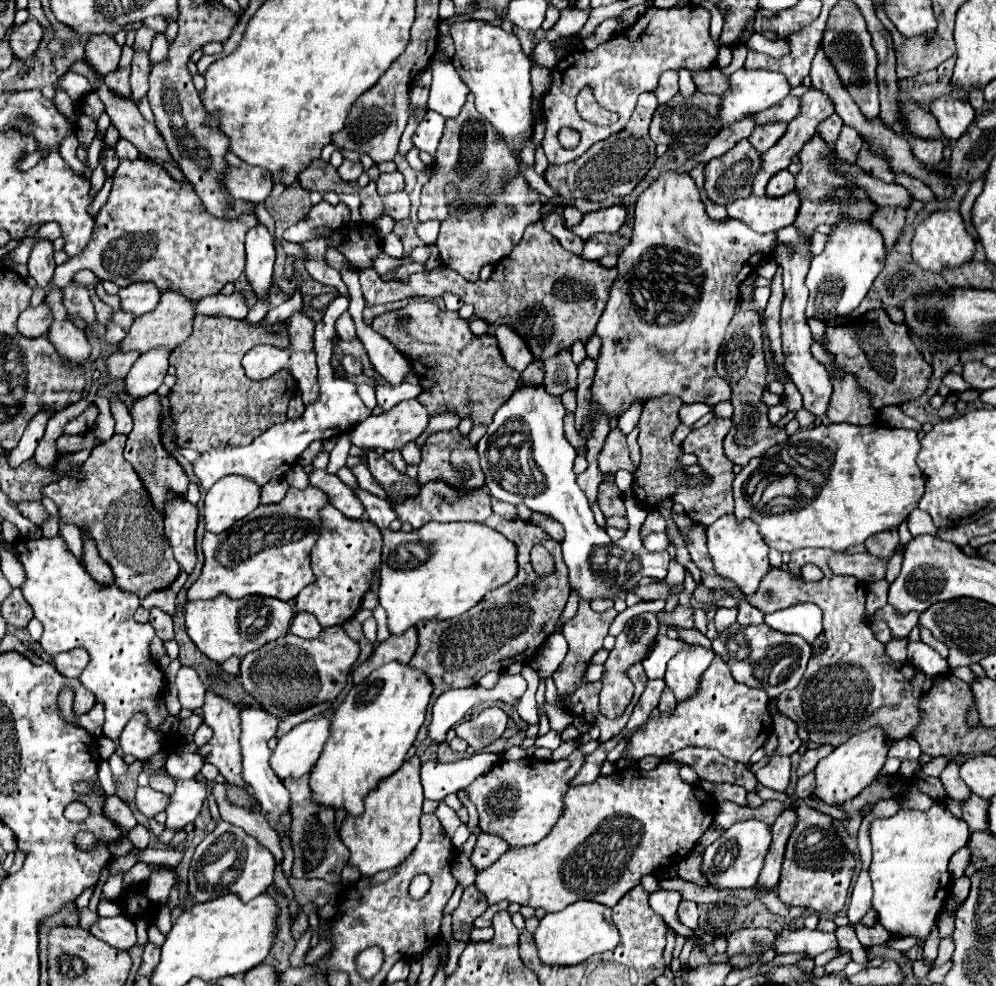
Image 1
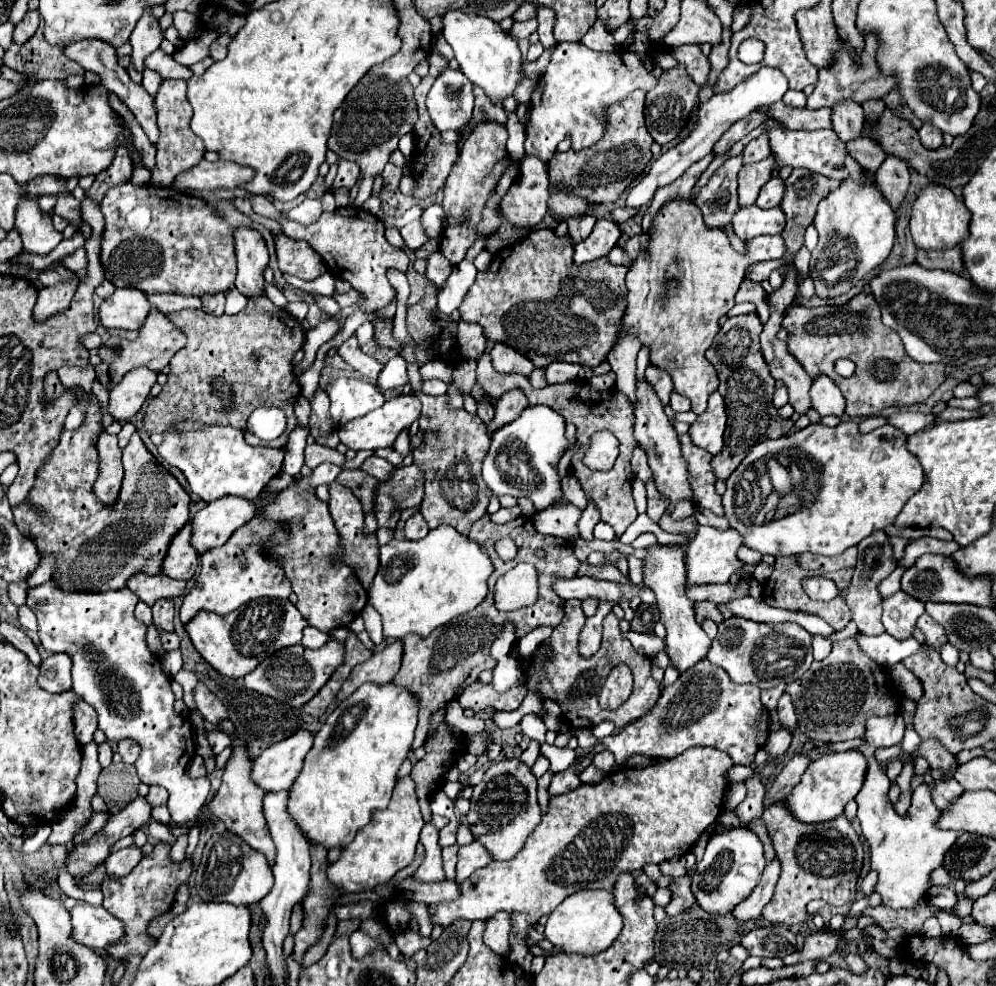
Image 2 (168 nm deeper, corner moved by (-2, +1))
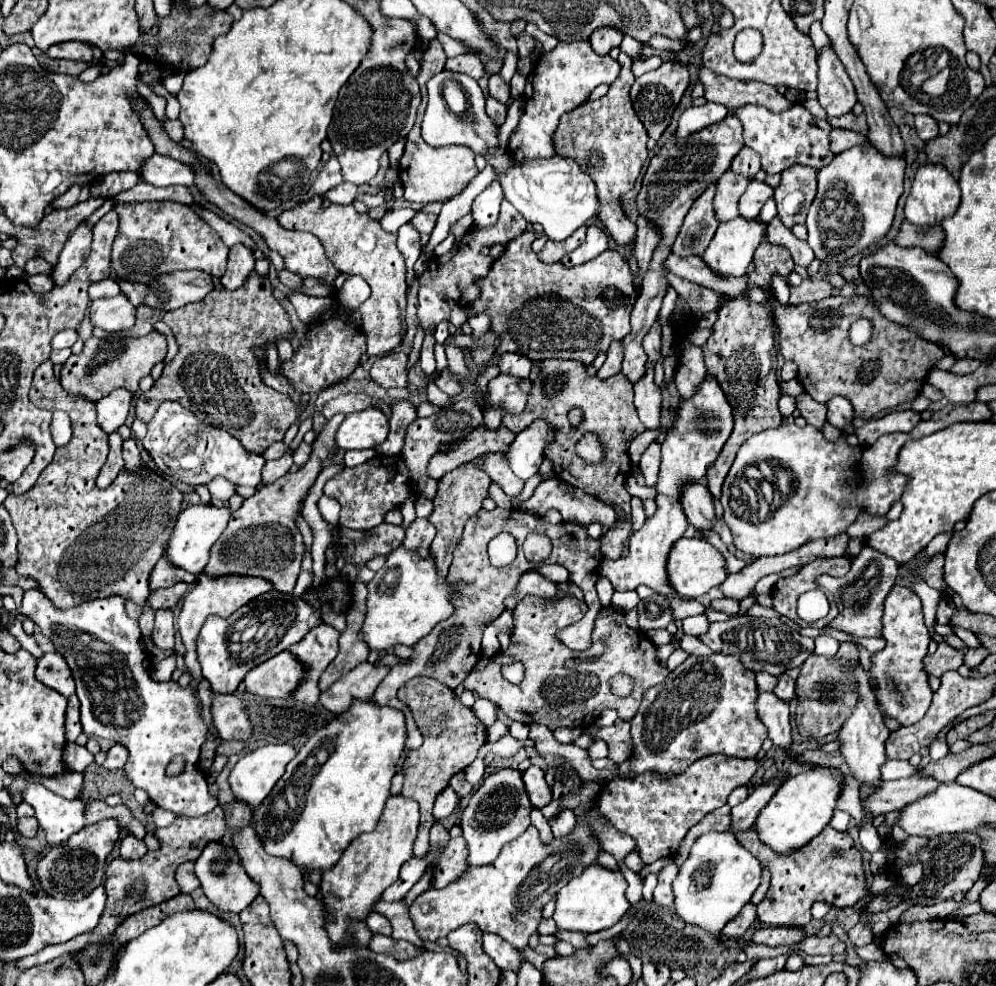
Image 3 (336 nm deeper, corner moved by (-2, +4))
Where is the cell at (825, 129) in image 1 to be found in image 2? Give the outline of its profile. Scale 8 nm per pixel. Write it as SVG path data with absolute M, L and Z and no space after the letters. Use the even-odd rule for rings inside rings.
M774 103L770 107L762 107L770 117L778 119L784 123L784 127L790 129L804 129L804 131L818 131L818 129L832 129L830 123L830 109L820 109L820 111L810 111L806 107L802 109L792 109L784 103Z

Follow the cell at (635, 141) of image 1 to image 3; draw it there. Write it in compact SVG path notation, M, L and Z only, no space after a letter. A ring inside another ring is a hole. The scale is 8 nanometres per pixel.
M620 52L618 62L620 62L618 82L610 86L606 96L594 102L586 102L562 116L554 132L554 150L560 156L568 156L576 160L580 168L594 180L598 188L598 202L600 202L598 220L602 222L610 238L618 246L626 248L636 240L636 224L624 216L620 208L620 200L628 190L634 188L640 168L648 160L648 148L646 148L648 134L642 122L638 120L628 94L630 84L634 82L634 74L630 70L632 58Z

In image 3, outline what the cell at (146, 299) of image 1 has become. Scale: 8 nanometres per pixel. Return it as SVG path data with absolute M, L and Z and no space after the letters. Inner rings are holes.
M122 294L114 298L92 300L90 306L90 322L108 332L120 332L134 326L136 308Z

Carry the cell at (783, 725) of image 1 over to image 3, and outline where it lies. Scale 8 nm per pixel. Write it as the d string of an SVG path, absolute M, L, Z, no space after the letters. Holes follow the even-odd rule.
M786 672L778 674L778 684L774 688L774 694L784 702L790 702L794 698L794 680Z

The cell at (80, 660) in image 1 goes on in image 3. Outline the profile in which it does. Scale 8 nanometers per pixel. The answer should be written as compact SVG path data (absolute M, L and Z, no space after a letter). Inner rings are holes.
M58 652L44 654L40 658L38 668L36 668L36 678L66 698L74 694L72 672L70 672L66 660L62 658L62 654L58 654Z

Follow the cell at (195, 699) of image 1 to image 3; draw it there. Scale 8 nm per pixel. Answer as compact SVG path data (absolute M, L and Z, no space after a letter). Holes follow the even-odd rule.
M212 694L212 714L214 726L222 740L242 740L250 738L250 720L246 716L246 702L234 694Z

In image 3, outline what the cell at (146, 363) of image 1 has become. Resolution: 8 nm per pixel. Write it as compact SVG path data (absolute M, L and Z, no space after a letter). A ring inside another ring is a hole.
M114 390L102 400L96 402L96 414L98 414L98 424L106 434L112 434L118 430L128 416L132 402L132 394L128 390Z

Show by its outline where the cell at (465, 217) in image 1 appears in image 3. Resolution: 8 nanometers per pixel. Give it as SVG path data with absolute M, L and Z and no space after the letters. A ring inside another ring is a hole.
M492 96L486 98L486 112L490 114L490 118L494 118L498 124L504 124L506 120L506 104L494 100Z

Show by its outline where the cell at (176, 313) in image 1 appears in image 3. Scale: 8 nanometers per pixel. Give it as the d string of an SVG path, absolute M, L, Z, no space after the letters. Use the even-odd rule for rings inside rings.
M150 332L142 338L126 338L124 336L106 336L106 338L90 338L84 342L84 350L80 354L72 354L60 370L60 384L70 396L82 396L90 402L98 402L112 390L124 388L128 392L138 392L138 382L150 374L156 362L166 358L166 336L160 332Z

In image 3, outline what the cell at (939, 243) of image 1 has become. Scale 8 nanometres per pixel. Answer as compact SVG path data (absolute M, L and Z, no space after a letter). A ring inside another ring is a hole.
M942 164L918 168L906 198L906 220L918 226L934 226L952 216L960 204L960 186Z

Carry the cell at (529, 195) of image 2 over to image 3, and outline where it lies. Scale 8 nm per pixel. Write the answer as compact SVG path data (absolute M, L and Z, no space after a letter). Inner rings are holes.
M502 204L500 206L500 216L498 222L494 226L488 228L470 228L462 238L458 238L452 246L452 250L444 256L436 256L434 260L428 260L426 270L418 276L418 284L420 284L420 306L418 306L418 322L424 326L426 330L426 338L422 344L422 352L420 354L420 368L424 374L434 374L436 372L436 360L432 356L432 346L434 346L434 338L430 334L430 330L444 320L450 320L450 306L448 300L454 300L460 306L470 304L470 300L478 298L478 280L482 276L486 276L486 272L490 271L494 259L490 256L481 254L482 246L494 246L494 244L508 244L510 240L514 240L514 236L522 234L526 230L528 222L522 218L520 212L516 212L516 208L512 204Z

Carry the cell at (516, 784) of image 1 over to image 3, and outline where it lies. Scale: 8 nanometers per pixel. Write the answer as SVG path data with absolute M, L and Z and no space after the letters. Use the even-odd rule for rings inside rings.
M502 768L480 784L476 794L470 798L466 810L462 812L462 836L468 846L468 864L482 866L482 864L492 864L496 856L500 854L502 846L518 838L526 828L530 826L530 800L526 796L524 782L520 778L518 770L512 768Z

